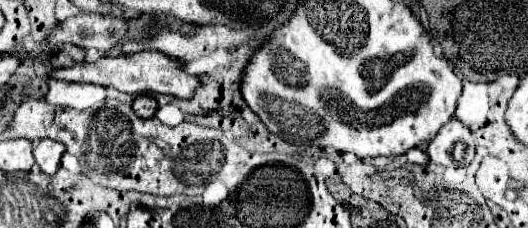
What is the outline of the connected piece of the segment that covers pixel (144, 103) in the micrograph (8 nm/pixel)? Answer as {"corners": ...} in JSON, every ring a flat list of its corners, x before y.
{"corners":[[139,95,139,97,135,97,135,101,133,101,133,111,135,111,135,115,139,115,139,117,143,117,143,119,153,117,155,111,157,111,157,101,155,101,155,97,151,97,151,95]]}

